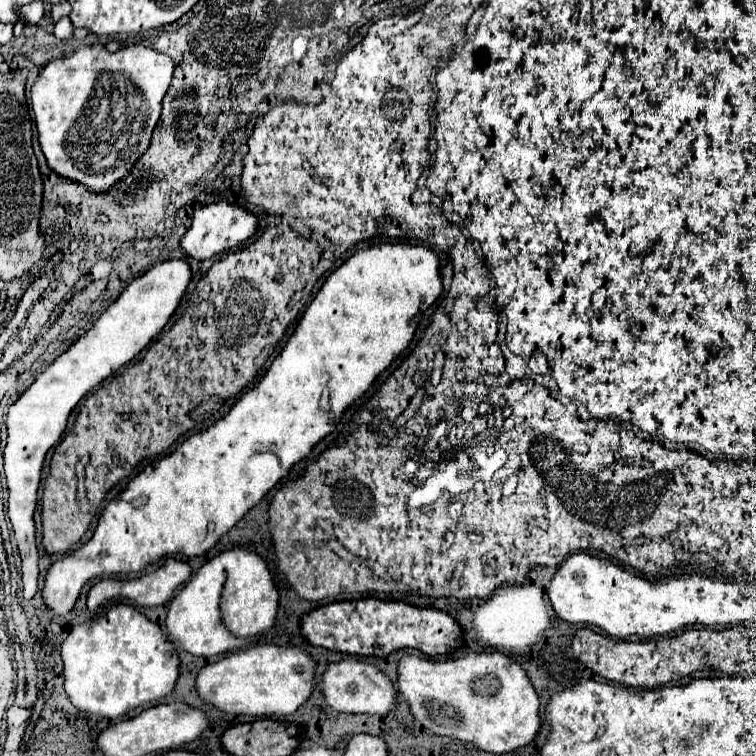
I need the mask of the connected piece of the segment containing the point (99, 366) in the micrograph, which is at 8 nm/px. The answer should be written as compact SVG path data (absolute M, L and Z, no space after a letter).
M170 259L154 265L142 277L134 279L122 295L100 315L94 327L80 337L66 353L62 353L10 407L8 411L8 443L4 449L4 469L10 489L8 515L14 527L16 543L22 555L24 599L32 599L38 589L38 549L34 513L38 503L38 487L42 465L48 449L60 439L68 417L78 401L106 377L130 363L170 321L178 309L188 283L192 279L190 265L184 259Z

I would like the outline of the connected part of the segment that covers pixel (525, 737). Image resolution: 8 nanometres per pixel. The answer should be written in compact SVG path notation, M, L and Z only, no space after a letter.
M500 651L494 653L470 653L460 659L432 661L418 655L404 655L398 663L398 689L408 701L412 715L436 735L446 735L466 743L476 743L476 747L504 755L522 749L534 741L540 731L540 697L528 679L524 667Z

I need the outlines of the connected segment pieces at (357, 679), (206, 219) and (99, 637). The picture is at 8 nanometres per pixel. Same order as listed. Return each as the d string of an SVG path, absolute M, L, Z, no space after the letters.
M354 657L328 665L328 669L324 673L324 681L322 681L322 691L324 691L328 705L334 711L342 711L342 713L386 715L388 711L392 711L398 705L398 699L396 699L398 691L392 685L392 681L384 675L384 671L380 667L376 667L374 663L358 661Z
M218 201L218 203L206 205L206 207L194 211L192 225L186 231L186 235L182 237L180 245L194 259L210 259L216 253L228 251L228 249L248 241L250 237L254 237L256 229L258 229L258 219L250 211L246 211L244 207L240 207L236 203Z
M116 605L100 621L76 625L62 643L62 661L70 701L88 715L108 719L166 697L174 689L180 669L176 645L132 605Z

